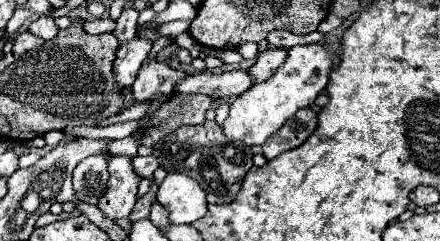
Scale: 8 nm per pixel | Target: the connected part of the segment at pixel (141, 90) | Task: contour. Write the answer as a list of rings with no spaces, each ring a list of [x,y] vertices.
[[[151,61],[149,65],[143,65],[131,87],[133,103],[149,103],[157,95],[169,95],[169,91],[173,93],[175,83],[183,77],[185,73],[179,73],[159,61]]]

